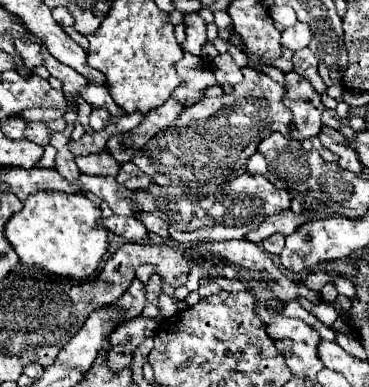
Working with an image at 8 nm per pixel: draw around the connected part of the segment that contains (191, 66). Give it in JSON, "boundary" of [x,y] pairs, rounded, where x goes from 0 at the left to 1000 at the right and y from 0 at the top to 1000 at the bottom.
{"boundary":[[[499,134],[499,150],[477,165],[477,181],[493,196],[493,217],[466,238],[466,253],[488,269],[531,269],[553,248],[553,233],[585,217],[575,165],[542,145]]]}

